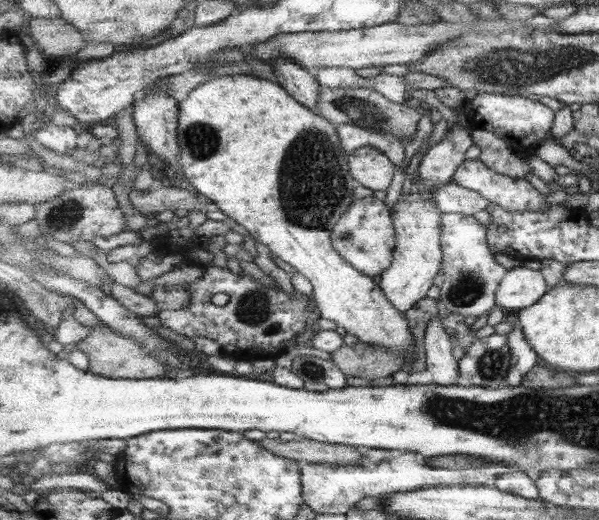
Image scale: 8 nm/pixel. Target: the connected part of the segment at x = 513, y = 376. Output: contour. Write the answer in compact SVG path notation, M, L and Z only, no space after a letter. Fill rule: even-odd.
M520 324L515 327L515 331L508 337L509 347L511 348L512 368L507 377L507 387L518 388L522 386L526 375L538 365L540 357L525 339Z

